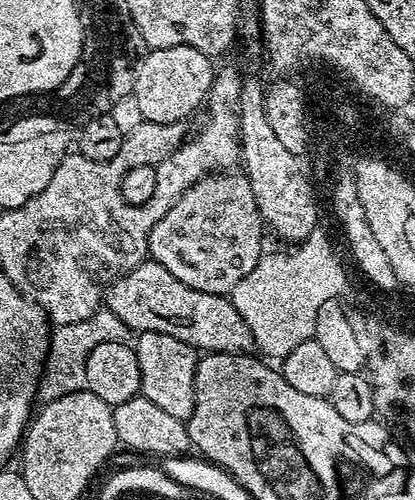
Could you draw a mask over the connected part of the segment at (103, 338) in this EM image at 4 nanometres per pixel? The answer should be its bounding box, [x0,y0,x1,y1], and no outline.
[36,307,134,405]

